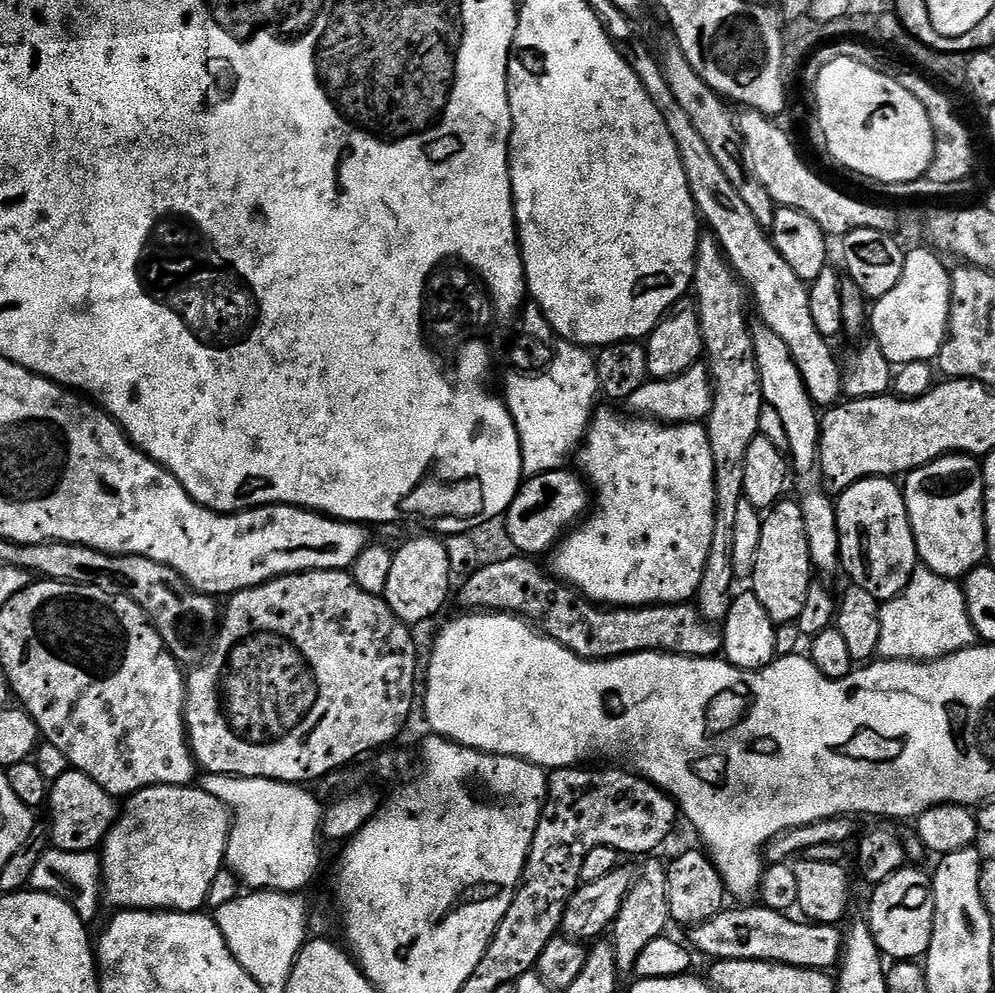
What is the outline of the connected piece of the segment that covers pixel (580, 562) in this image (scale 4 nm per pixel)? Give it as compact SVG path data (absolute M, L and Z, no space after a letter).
M604 406L595 409L592 421L584 434L579 449L579 471L594 493L594 511L579 526L573 527L564 539L550 553L550 571L558 580L576 589L586 600L601 606L613 608L647 608L658 604L683 604L691 601L702 582L702 570L706 570L706 558L710 554L710 542L714 538L714 518L716 517L716 463L710 450L708 429L703 423L665 424L650 418L629 418L623 411L615 412L615 407Z

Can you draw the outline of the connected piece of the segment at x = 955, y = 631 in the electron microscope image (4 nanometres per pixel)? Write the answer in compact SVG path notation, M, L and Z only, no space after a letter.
M923 566L917 567L910 578L906 590L895 596L893 600L885 600L880 606L882 618L882 638L878 638L878 656L882 660L943 660L945 656L961 652L963 648L971 648L978 637L970 622L970 614L966 606L964 589L955 579L939 576Z

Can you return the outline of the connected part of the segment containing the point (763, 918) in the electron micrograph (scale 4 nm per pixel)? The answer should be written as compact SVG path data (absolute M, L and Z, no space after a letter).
M763 906L725 907L714 918L691 929L691 947L713 961L730 958L747 960L773 960L776 964L789 964L799 968L832 970L841 963L846 952L846 936L835 924L813 924L791 920L791 915L775 912Z

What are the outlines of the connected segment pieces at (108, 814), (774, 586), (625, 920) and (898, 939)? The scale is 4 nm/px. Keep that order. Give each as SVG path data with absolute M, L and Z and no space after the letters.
M75 770L67 771L50 784L46 808L52 811L51 847L63 852L96 852L117 822L117 797L102 790L94 778Z
M781 499L780 503L767 509L762 519L758 558L754 558L754 570L750 577L750 591L756 595L758 602L762 602L766 614L770 614L777 626L799 621L808 592L814 587L814 569L802 506L795 499L788 499Z
M648 858L643 861L640 872L635 873L630 890L626 894L626 898L622 902L622 910L618 910L618 918L612 923L610 929L610 943L614 954L616 955L616 967L621 973L635 973L638 957L642 955L642 950L646 950L646 946L650 946L650 942L654 942L654 938L665 935L669 931L670 925L670 906L668 905L668 864L665 861L652 860L656 858Z
M906 866L886 882L871 889L872 901L868 904L866 923L872 929L876 944L885 957L893 956L896 962L912 962L923 957L930 946L934 930L934 890L932 876L919 872L919 867Z

